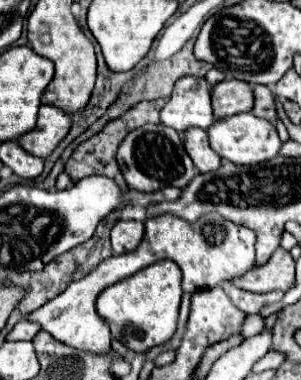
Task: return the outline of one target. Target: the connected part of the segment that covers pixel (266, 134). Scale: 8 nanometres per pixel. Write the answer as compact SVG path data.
M253 112L247 114L237 114L225 120L217 120L209 130L209 142L211 148L225 160L239 164L239 166L251 166L251 164L259 164L259 162L267 162L271 160L279 148L281 148L281 138L275 130L275 126L263 118L257 118Z

